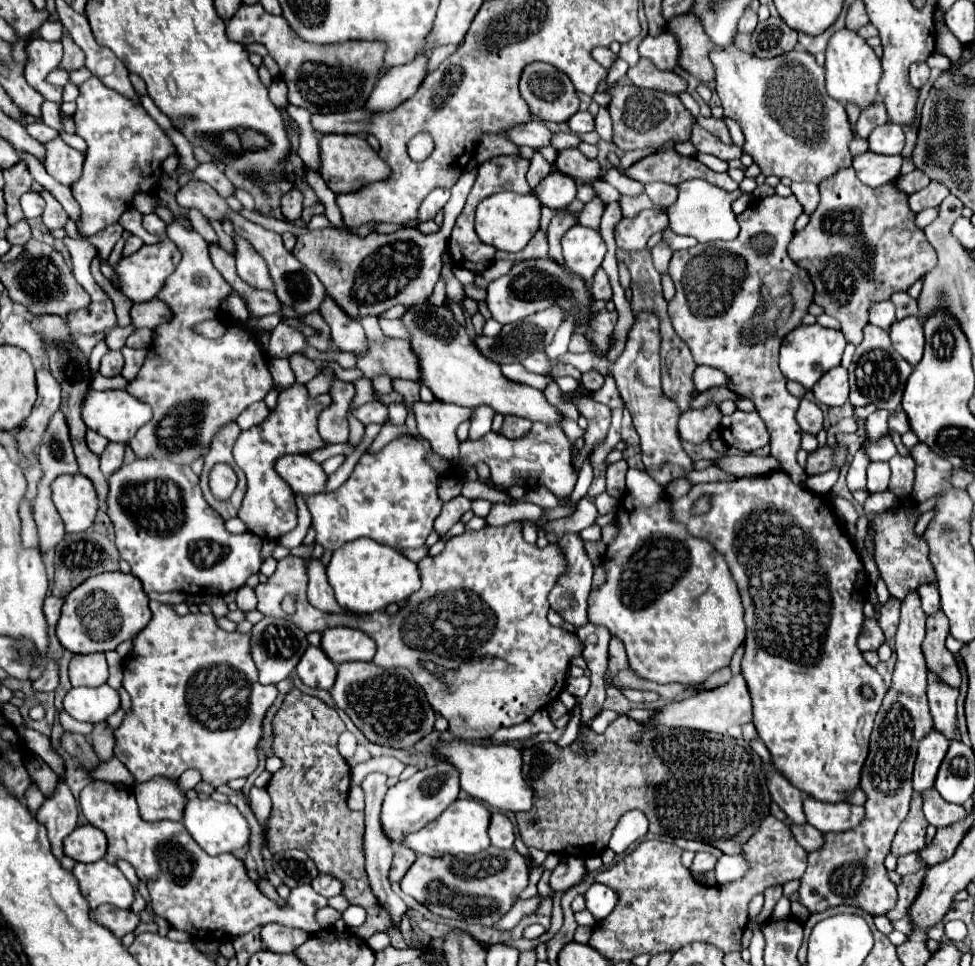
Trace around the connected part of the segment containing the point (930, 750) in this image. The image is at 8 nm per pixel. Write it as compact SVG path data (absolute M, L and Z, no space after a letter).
M930 730L918 746L918 758L916 758L916 766L914 766L914 790L922 792L926 788L934 786L936 780L936 772L942 764L942 758L948 752L948 740L944 740L944 736L940 736L940 732Z

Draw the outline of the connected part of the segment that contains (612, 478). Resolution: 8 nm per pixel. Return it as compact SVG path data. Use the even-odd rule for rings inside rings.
M618 460L614 464L608 464L608 472L606 472L606 492L612 498L622 498L624 494L624 474L628 470L626 460Z

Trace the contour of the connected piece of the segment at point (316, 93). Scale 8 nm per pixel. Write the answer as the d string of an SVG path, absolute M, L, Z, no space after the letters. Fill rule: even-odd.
M242 4L232 20L226 22L226 36L242 46L260 42L266 46L268 54L280 66L280 76L288 86L288 102L302 106L312 114L328 112L350 112L362 108L370 92L376 86L378 76L384 72L384 52L382 42L342 42L342 44L310 44L304 42L284 20L284 16L268 14L260 4Z

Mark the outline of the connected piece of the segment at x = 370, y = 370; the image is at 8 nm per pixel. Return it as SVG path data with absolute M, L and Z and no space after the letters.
M388 338L384 344L370 344L368 352L356 358L356 366L366 374L366 378L386 372L390 378L420 382L418 360L406 340Z

